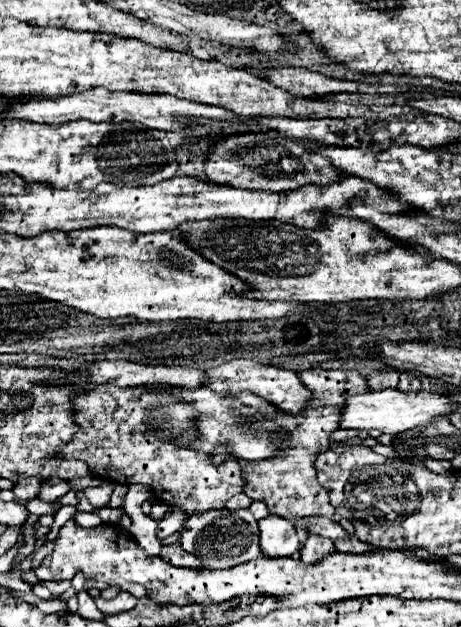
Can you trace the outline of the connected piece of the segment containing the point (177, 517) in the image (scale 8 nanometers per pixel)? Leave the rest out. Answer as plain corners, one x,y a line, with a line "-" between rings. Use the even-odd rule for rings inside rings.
170,508
166,512
166,516
158,522
158,528
156,528
156,536
162,540
174,532
178,532
184,524
184,520
188,518
188,514
182,510
182,508

